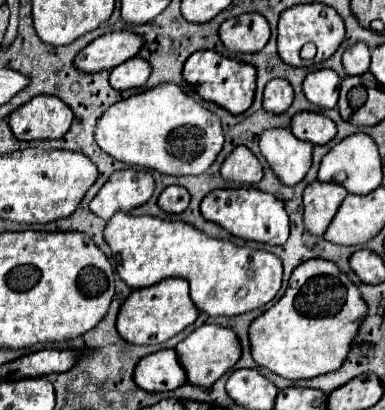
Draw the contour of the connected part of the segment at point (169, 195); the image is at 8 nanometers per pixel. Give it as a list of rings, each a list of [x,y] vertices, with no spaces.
[[[168,186],[158,198],[158,206],[168,214],[180,214],[188,208],[188,204],[190,204],[190,194],[186,188],[180,186]]]

